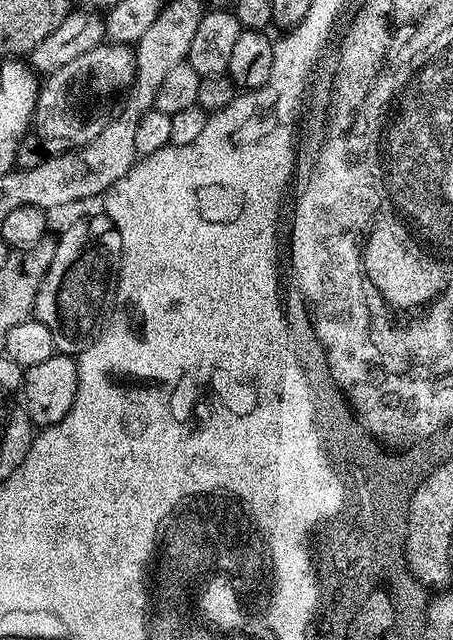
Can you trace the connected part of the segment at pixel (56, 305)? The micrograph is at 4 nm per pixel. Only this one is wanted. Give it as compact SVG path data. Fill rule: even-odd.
M108 217L74 222L62 235L57 235L56 252L40 284L33 312L33 317L52 332L57 353L77 356L94 343L111 309L121 263L120 232Z

